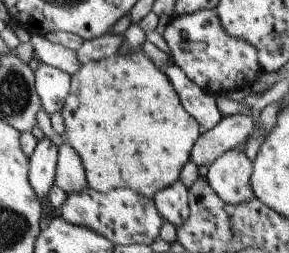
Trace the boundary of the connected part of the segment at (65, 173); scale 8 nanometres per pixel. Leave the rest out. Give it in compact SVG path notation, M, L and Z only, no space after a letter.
M62 139L62 141L57 147L53 184L68 195L69 193L79 192L87 183L78 154L65 139Z

